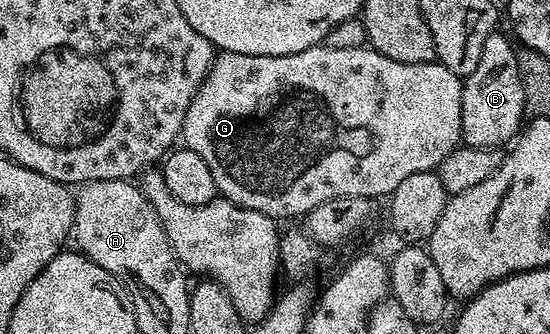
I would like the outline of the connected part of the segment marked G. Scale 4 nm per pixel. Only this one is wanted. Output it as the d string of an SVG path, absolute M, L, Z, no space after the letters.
M360 44L361 46L329 45L312 46L298 54L287 56L247 56L221 52L214 57L213 67L187 108L181 138L184 145L191 152L199 152L207 168L211 168L211 176L215 176L217 193L220 197L226 198L228 202L233 202L237 206L263 212L278 220L297 217L300 219L319 204L343 196L374 200L380 200L382 197L381 199L384 199L392 194L395 188L399 188L399 184L403 184L407 176L415 176L415 172L436 171L443 159L462 145L461 87L463 82L455 76L455 72L447 72L447 68L443 68L436 60L427 64L399 64L399 60L391 60L365 44Z

